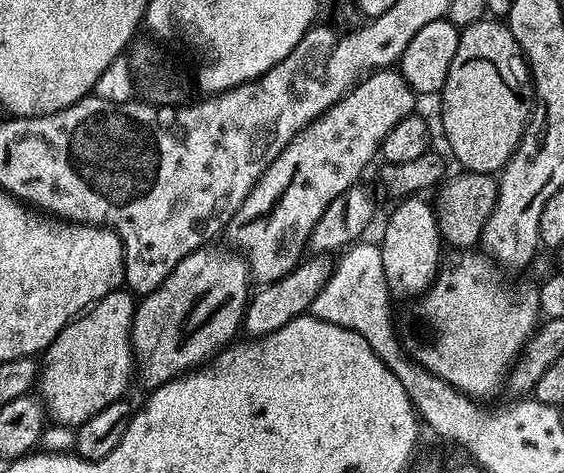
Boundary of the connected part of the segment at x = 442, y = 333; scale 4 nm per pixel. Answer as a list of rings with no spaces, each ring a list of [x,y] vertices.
[[[455,249],[450,252],[451,256],[444,258],[440,262],[439,270],[435,274],[435,279],[432,280],[431,286],[426,291],[422,292],[418,297],[412,298],[411,303],[403,312],[398,312],[397,315],[397,334],[399,336],[400,343],[403,344],[404,351],[407,352],[407,356],[411,358],[415,363],[419,363],[429,373],[436,375],[449,384],[449,386],[455,388],[462,395],[470,397],[483,397],[479,395],[491,395],[498,389],[502,383],[508,378],[509,372],[515,366],[520,355],[523,354],[528,343],[531,342],[531,336],[535,334],[540,322],[541,312],[539,309],[539,289],[533,282],[530,283],[527,279],[510,279],[506,275],[508,272],[504,270],[502,266],[490,255],[484,253],[479,249]]]

